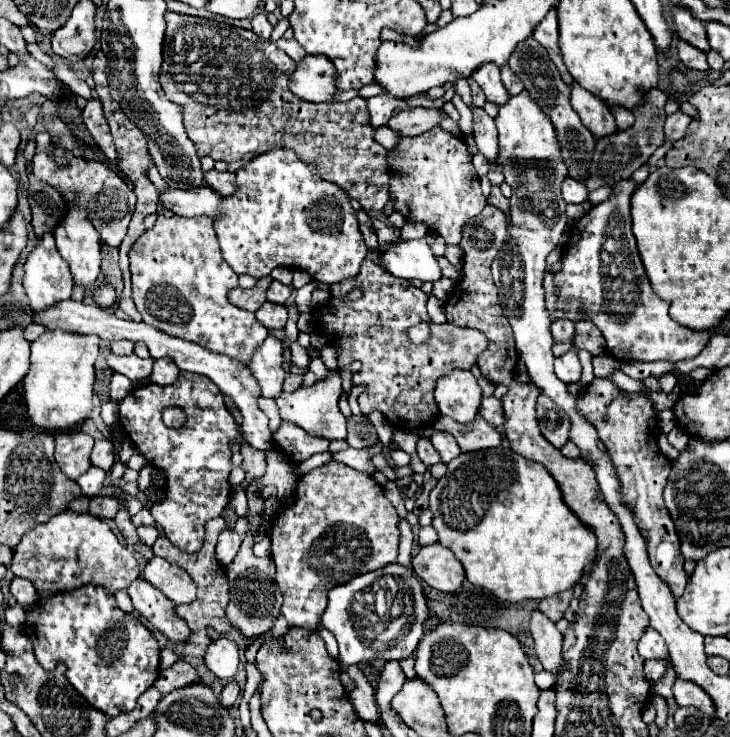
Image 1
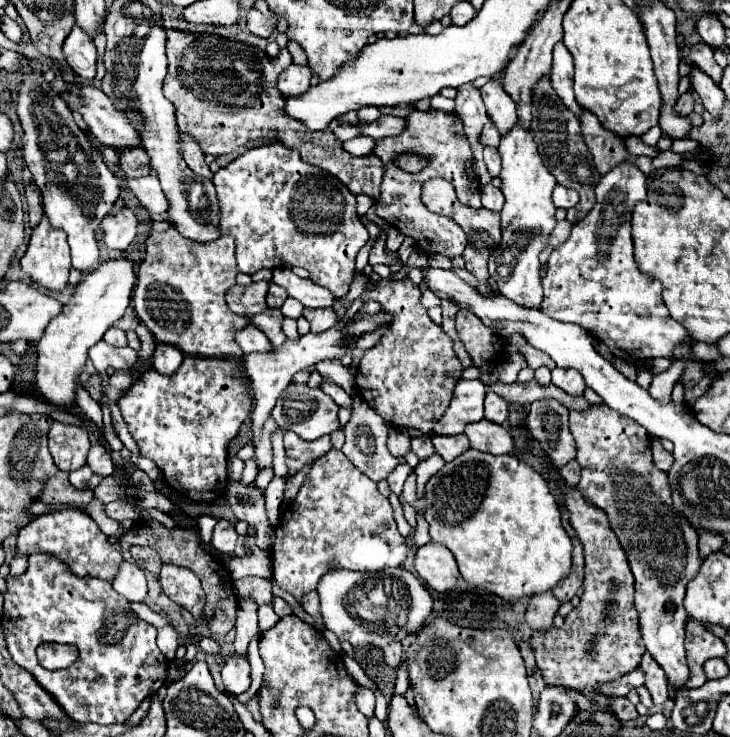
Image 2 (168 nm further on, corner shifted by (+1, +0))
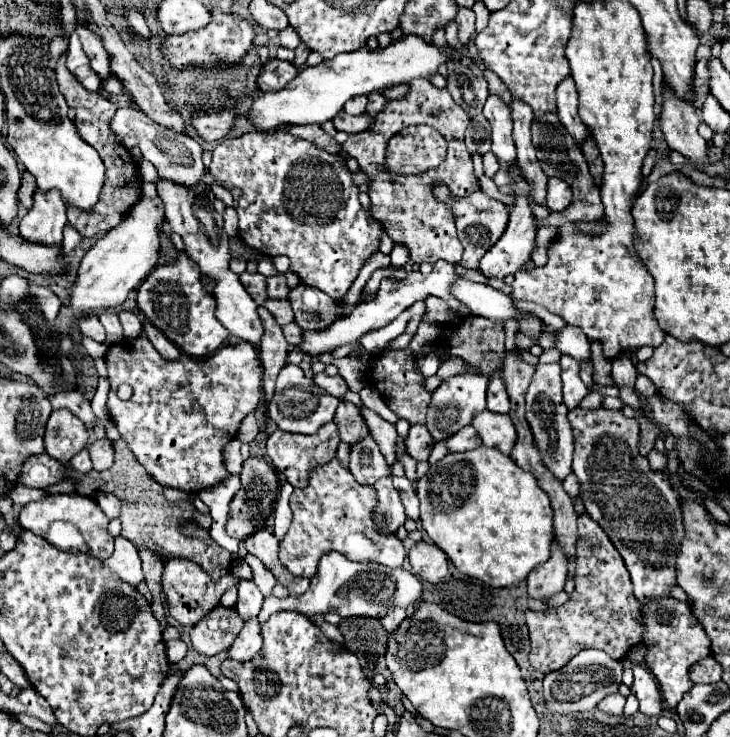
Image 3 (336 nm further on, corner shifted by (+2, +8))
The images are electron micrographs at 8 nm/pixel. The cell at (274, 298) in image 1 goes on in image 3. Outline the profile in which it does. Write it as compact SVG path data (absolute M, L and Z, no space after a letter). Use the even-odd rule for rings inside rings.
M284 273L268 277L266 283L268 283L268 297L272 297L272 299L286 299L288 297L290 289L286 285L286 275Z

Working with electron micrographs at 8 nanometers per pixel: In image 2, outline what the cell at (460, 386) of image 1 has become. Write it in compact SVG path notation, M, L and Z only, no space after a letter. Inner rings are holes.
M459 379L455 385L451 405L443 413L443 417L437 421L433 433L437 435L459 435L463 433L465 425L473 421L483 419L483 397L485 397L485 385L475 381Z

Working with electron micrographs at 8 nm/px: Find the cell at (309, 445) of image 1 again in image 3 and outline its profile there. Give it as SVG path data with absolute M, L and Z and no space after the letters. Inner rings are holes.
M326 423L318 429L318 433L314 435L298 435L298 433L286 433L276 429L270 437L268 437L268 457L272 459L274 467L286 475L288 483L292 487L306 487L306 483L310 481L310 473L320 467L326 465L330 459L336 457L336 449L338 449L340 437L338 437L338 429L334 423Z

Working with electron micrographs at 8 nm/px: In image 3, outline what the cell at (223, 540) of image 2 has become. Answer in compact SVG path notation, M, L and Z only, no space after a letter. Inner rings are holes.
M248 457L242 465L242 471L240 471L240 483L242 483L242 487L232 497L232 503L230 503L226 533L230 537L244 541L246 535L254 535L254 531L260 531L262 527L266 527L266 521L272 515L274 503L278 499L280 479L278 479L276 469L272 467L272 463L266 457Z

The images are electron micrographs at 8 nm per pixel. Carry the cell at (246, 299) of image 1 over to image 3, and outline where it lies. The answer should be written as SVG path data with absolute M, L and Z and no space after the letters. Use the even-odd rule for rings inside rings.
M244 271L240 275L240 281L242 281L244 289L250 293L250 297L256 301L256 305L262 305L268 299L268 295L266 295L266 277L264 275Z

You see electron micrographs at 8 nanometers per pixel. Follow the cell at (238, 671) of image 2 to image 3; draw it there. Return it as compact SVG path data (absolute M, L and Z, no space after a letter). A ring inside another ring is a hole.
M250 617L244 623L242 631L238 633L232 649L228 651L228 657L236 661L250 661L260 647L262 647L262 633L260 633L258 617Z

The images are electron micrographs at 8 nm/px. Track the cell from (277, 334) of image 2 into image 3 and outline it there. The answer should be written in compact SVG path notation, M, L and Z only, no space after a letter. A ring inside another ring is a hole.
M258 307L258 313L264 323L264 335L260 339L260 349L258 349L262 367L264 367L262 389L264 389L266 399L270 399L274 395L274 383L276 383L278 371L286 363L286 357L288 357L288 343L284 339L282 327L274 321L274 317L264 307Z

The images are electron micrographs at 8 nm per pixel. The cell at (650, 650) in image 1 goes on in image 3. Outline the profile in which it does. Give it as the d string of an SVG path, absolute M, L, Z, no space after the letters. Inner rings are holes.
M634 663L634 683L630 685L632 695L636 695L638 703L640 703L640 713L648 715L648 717L658 717L662 707L662 699L660 699L660 689L654 683L654 677L650 677L652 673L646 669L644 663Z

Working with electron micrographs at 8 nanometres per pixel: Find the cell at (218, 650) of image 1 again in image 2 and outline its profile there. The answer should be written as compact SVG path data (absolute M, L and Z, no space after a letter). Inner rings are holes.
M203 637L203 639L199 641L199 645L201 645L201 649L203 649L207 655L219 655L219 653L221 653L221 645L219 645L219 641L215 641L213 637Z

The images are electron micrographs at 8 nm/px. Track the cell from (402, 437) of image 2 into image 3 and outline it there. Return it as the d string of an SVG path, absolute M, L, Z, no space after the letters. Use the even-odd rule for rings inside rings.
M360 407L360 411L362 411L362 417L366 419L366 423L370 427L370 433L376 439L382 455L386 457L386 463L388 463L390 471L392 471L392 465L396 463L396 437L398 437L396 427L392 423L384 421L380 415L376 415L374 411L370 411L366 407Z

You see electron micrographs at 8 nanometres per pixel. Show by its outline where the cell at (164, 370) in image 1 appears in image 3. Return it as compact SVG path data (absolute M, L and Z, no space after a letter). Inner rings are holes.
M148 319L144 321L144 331L146 331L146 337L152 341L152 345L156 347L156 351L164 357L164 359L170 359L170 361L174 361L174 359L178 359L180 357L180 349L178 347L174 347L174 343L170 343Z

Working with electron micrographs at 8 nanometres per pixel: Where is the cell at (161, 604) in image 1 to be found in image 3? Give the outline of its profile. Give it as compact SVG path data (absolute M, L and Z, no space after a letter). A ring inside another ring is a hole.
M116 537L114 553L104 561L106 567L116 571L122 581L130 585L138 585L142 581L142 561L138 555L138 547L124 537Z

